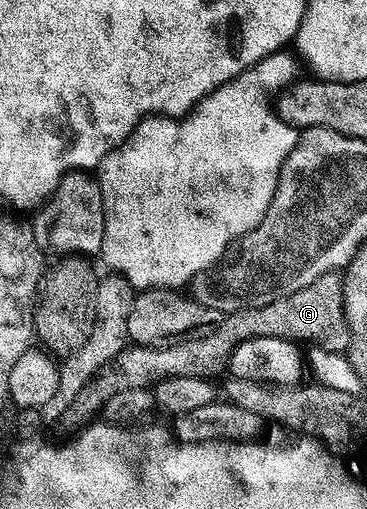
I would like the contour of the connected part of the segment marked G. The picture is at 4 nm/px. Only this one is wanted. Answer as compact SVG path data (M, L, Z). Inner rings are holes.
M328 272L315 278L315 282L311 282L309 286L303 286L303 290L295 290L295 294L280 296L275 298L275 302L267 302L263 306L239 308L236 312L228 313L217 328L207 333L198 334L188 340L181 340L177 344L169 344L166 348L145 348L145 380L150 386L154 386L161 380L172 376L217 378L221 371L224 373L228 369L229 359L235 346L251 338L283 338L301 346L320 346L327 351L344 353L349 346L349 327L346 325L343 312L341 276L337 272Z

